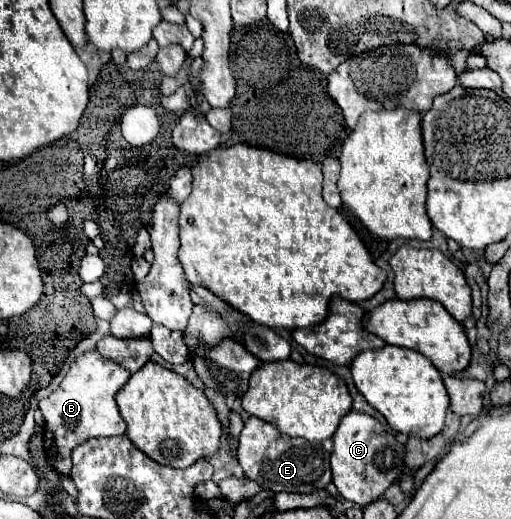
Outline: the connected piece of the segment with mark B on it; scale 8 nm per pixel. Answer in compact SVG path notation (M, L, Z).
M97 349L81 353L59 389L41 399L39 409L45 417L45 451L61 475L71 475L71 449L91 437L111 437L125 433L125 421L119 415L115 393L129 381L131 373L113 359L103 357Z

